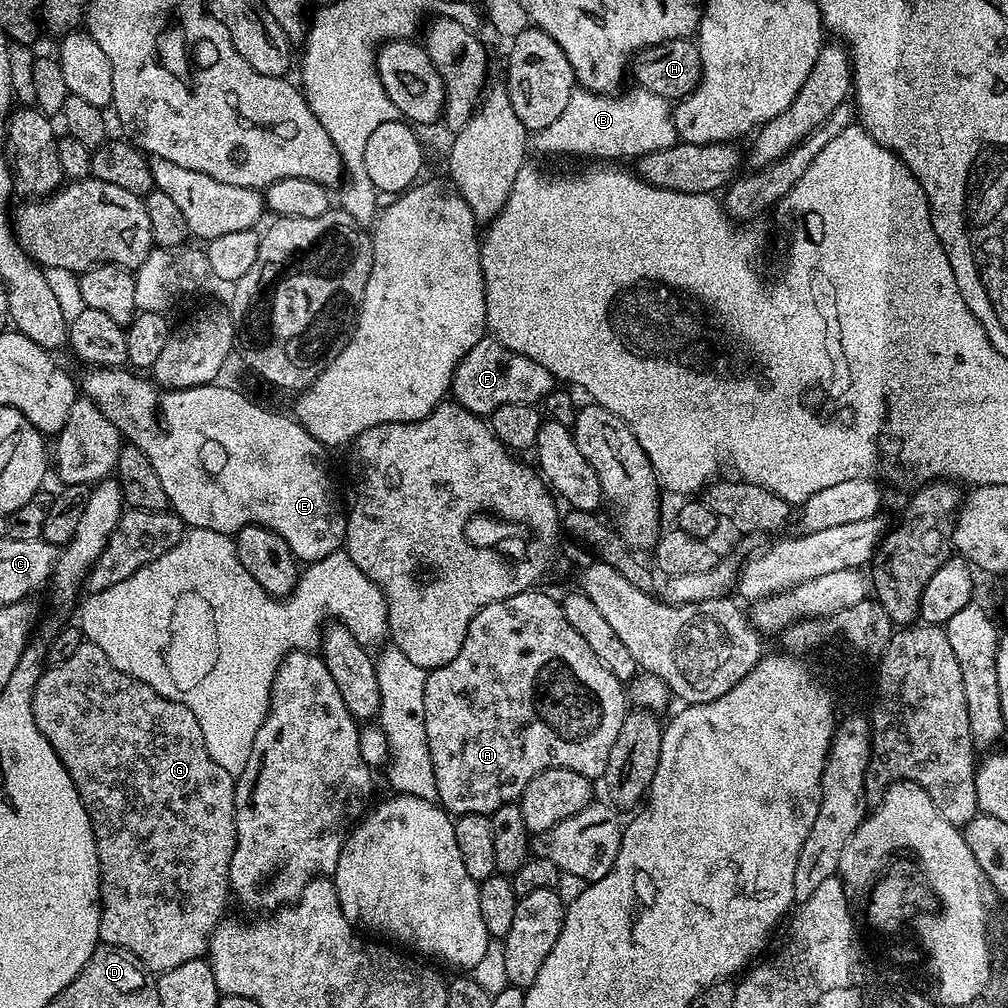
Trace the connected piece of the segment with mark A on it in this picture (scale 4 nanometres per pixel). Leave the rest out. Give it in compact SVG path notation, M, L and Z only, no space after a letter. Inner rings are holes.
M529 590L519 592L510 598L502 598L498 602L490 602L486 607L479 608L466 630L466 638L462 642L462 650L454 654L446 666L434 668L426 678L426 694L424 695L424 717L426 718L426 738L430 746L430 758L434 766L434 782L438 786L436 800L445 812L453 817L466 814L482 814L491 816L502 805L519 801L520 795L526 790L530 778L534 778L547 768L565 768L589 778L603 777L606 762L610 762L610 746L614 746L614 738L618 738L618 730L622 730L622 722L626 715L626 688L621 680L594 654L594 650L566 622L566 614L559 603L551 600L544 592Z

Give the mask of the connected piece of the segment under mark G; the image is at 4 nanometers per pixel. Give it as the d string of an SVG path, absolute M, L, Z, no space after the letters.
M81 642L78 650L74 650L74 654L66 658L66 662L45 667L34 690L32 713L38 730L42 730L46 742L54 746L54 754L58 754L62 766L66 766L66 774L70 774L82 798L82 806L86 806L86 814L92 819L100 863L101 941L115 948L130 950L130 954L138 957L141 964L152 974L165 972L174 966L182 966L182 962L201 959L207 953L208 940L212 932L225 915L223 914L224 903L227 902L228 896L230 900L228 875L236 845L236 807L234 806L236 782L229 772L222 770L222 766L214 762L214 758L210 758L210 750L206 750L206 738L202 738L202 726L198 726L198 718L194 718L194 714L190 714L186 706L146 686L146 682L138 682L138 678L130 674L122 674L122 670L118 670L118 666L114 666L114 662L110 662L110 658L106 658L106 654L102 654L102 650L98 650L96 644L87 642Z

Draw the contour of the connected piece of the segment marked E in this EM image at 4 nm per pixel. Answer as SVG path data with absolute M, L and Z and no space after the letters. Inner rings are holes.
M92 368L85 372L88 373L83 376L82 380L80 378L78 382L81 393L87 399L94 401L99 409L110 419L110 422L114 422L114 426L119 430L121 437L125 441L138 446L138 450L142 450L142 454L146 454L146 458L150 458L150 466L154 466L154 470L158 474L158 482L162 482L162 490L166 490L166 498L171 511L180 516L189 529L205 528L215 532L235 534L243 530L247 524L260 524L263 528L274 530L274 534L278 534L284 539L290 546L292 555L300 562L321 560L332 552L341 551L344 543L346 520L342 515L341 509L339 512L332 505L332 480L328 477L327 466L324 465L325 445L321 444L319 440L315 440L291 415L283 416L280 412L271 412L270 409L263 408L260 404L255 404L250 397L243 396L242 393L235 392L232 388L223 388L223 383L220 382L203 384L193 388L173 388L161 391L155 383L149 382L147 379L144 381L140 377L143 375L137 374L132 370L125 370L124 368Z

